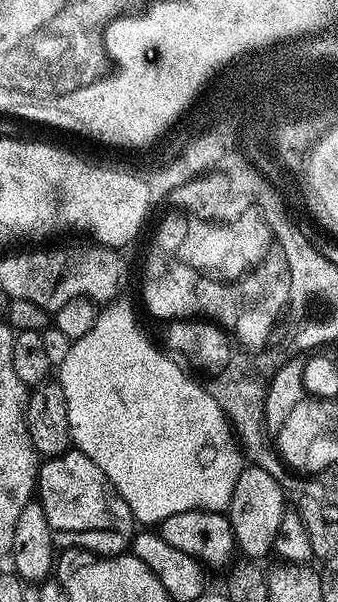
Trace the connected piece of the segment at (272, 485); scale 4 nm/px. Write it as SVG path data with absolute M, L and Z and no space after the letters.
M251 465L245 466L234 485L232 500L228 502L226 508L239 554L257 561L263 560L263 555L275 548L278 525L282 525L285 510L286 492L279 483L265 470Z

